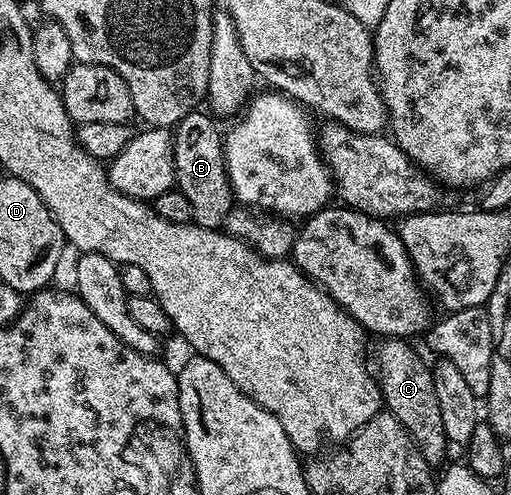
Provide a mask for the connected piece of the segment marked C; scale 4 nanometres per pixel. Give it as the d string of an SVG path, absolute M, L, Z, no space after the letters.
M383 338L380 343L379 351L373 354L373 366L377 371L379 390L383 393L383 406L405 428L423 459L433 468L442 467L448 461L449 443L445 436L445 423L441 420L441 407L437 404L437 391L433 388L432 367L429 362L427 366L426 360L411 347L410 341Z

